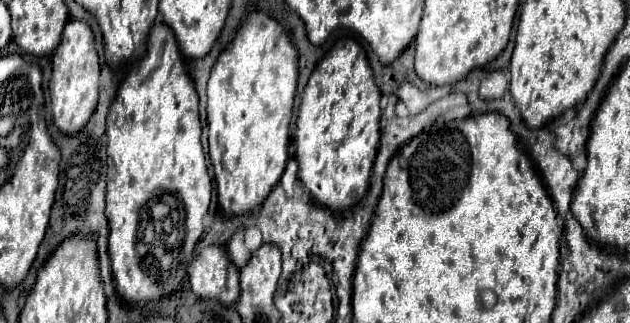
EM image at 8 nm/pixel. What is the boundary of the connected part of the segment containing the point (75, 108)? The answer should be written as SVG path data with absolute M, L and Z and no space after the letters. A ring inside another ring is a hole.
M71 19L67 21L61 43L53 53L53 75L49 81L53 121L63 133L73 135L81 131L81 127L85 127L89 115L95 111L97 105L97 89L99 89L99 55L95 51L95 39L91 27L85 21Z

